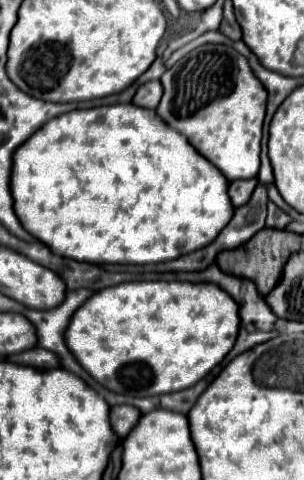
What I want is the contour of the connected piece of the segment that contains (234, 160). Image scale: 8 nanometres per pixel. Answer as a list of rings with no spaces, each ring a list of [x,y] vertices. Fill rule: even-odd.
[[[202,45],[166,69],[160,81],[164,95],[156,113],[166,125],[180,131],[228,181],[258,175],[268,93],[252,75],[246,57],[228,45]]]

